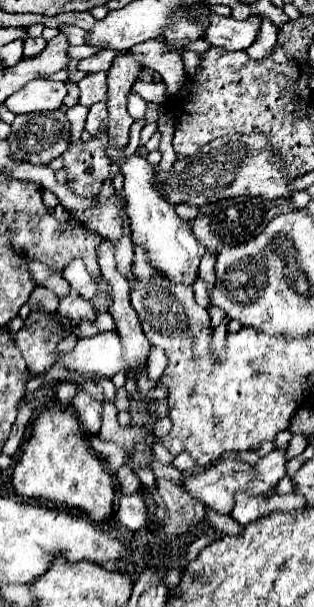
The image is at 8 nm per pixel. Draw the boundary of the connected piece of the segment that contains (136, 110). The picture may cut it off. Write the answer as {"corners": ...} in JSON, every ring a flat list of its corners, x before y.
{"corners":[[133,92,128,93,128,111,134,121,143,119,147,110,147,103,144,99]]}

